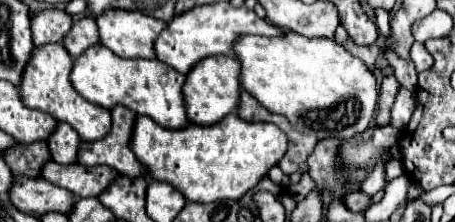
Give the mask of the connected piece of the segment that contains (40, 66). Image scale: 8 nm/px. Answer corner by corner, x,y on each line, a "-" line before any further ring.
48,43
46,47
36,47
34,55
30,55
30,63
26,63
26,71
22,73
22,83
18,85
20,99
26,107
44,111
54,119
72,125
82,141
102,139
110,131
110,111
82,99
74,91
68,79
70,67
72,67
72,57
62,47
62,43

